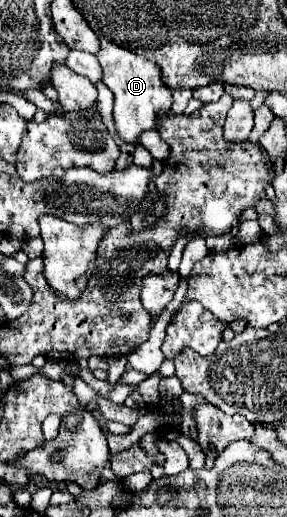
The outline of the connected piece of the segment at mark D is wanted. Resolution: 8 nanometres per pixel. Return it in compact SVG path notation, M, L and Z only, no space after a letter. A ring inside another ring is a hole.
M104 40L98 60L104 70L104 84L114 94L114 122L122 140L136 142L144 130L156 130L156 114L160 110L170 110L172 92L162 82L162 74L156 62L150 62L144 56L128 52L126 48Z

